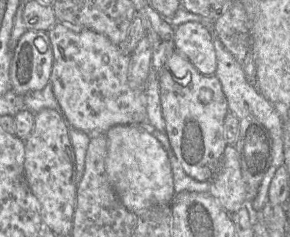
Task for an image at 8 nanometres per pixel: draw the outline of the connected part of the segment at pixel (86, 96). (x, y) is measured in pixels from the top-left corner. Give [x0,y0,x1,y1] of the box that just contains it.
[48,22,149,135]

